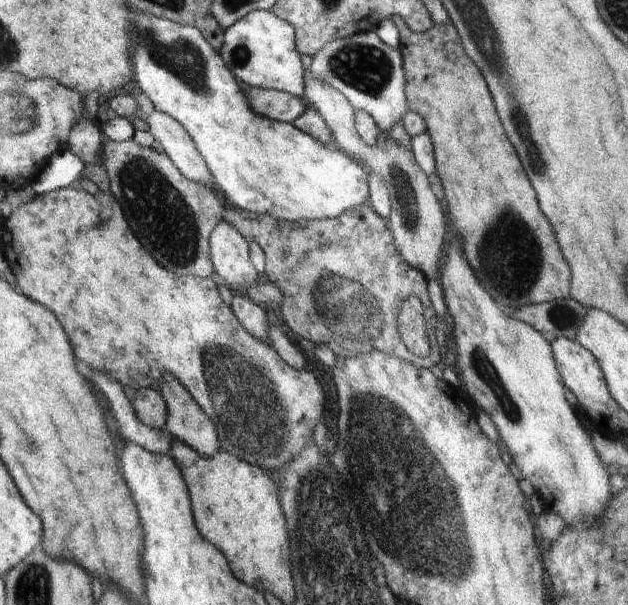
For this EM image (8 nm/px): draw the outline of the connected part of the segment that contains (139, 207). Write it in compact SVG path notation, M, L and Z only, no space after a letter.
M105 138L102 163L112 196L119 202L129 227L141 245L173 275L215 277L210 255L210 233L222 220L226 206L210 187L186 178L164 153L143 147L133 138L114 142Z

